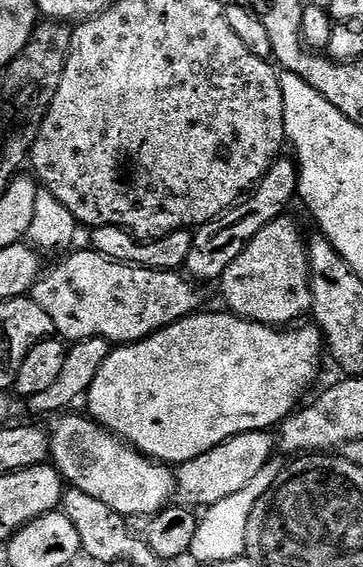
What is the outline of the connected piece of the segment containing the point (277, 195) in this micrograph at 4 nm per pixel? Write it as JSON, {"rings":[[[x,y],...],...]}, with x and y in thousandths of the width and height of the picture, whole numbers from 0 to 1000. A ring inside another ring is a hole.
{"rings":[[[760,280],[691,344],[664,351],[650,365],[628,369],[625,374],[581,388],[573,395],[548,397],[537,404],[523,434],[523,455],[512,467],[521,489],[537,490],[543,496],[603,496],[623,469],[634,469],[634,462],[645,462],[645,455],[656,455],[656,448],[667,448],[667,441],[678,441],[689,420],[700,420],[700,413],[711,413],[711,406],[722,406],[722,399],[785,379],[791,367],[782,365],[810,353],[826,328],[826,298],[815,295],[813,280],[782,280]]]}

